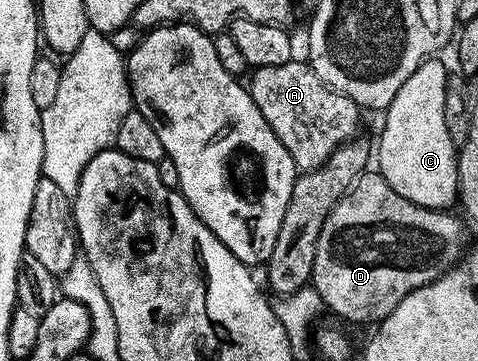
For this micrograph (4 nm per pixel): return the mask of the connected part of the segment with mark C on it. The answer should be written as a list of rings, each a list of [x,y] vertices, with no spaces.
[[[439,58],[425,59],[422,65],[398,89],[394,101],[387,107],[384,119],[384,140],[378,143],[378,159],[380,155],[379,174],[392,186],[394,193],[406,197],[406,201],[417,203],[423,207],[435,207],[437,209],[448,209],[457,202],[460,189],[460,178],[456,168],[458,158],[457,144],[452,142],[450,133],[446,129],[446,81],[450,74],[440,64]]]

